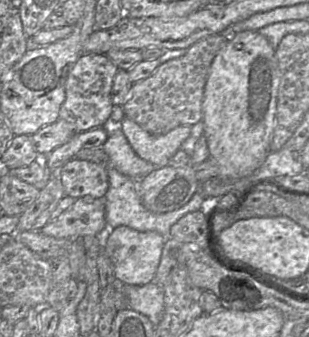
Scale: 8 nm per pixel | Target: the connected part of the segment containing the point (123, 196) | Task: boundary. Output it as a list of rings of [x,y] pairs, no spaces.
[[[107,165],[109,180],[108,190],[103,198],[106,222],[112,227],[127,226],[140,232],[155,231],[166,237],[169,237],[170,229],[180,218],[190,212],[200,210],[204,201],[204,195],[201,192],[201,186],[192,196],[190,201],[178,210],[156,214],[147,210],[140,198],[139,181],[129,178],[112,166]]]

